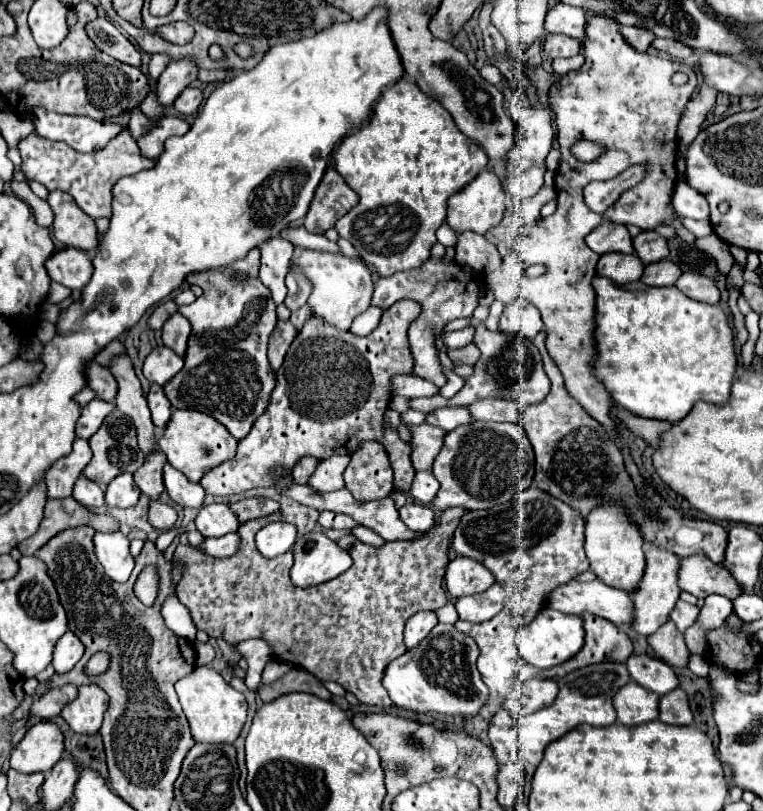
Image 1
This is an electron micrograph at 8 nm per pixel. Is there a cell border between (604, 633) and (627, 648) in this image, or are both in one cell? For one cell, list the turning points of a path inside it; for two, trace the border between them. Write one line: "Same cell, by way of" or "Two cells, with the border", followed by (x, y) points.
Same cell, by way of (617, 638)

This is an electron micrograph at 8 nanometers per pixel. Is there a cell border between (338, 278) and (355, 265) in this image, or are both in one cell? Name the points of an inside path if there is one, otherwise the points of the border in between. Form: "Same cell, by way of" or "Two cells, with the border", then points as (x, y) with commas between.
Same cell, by way of (346, 272)

